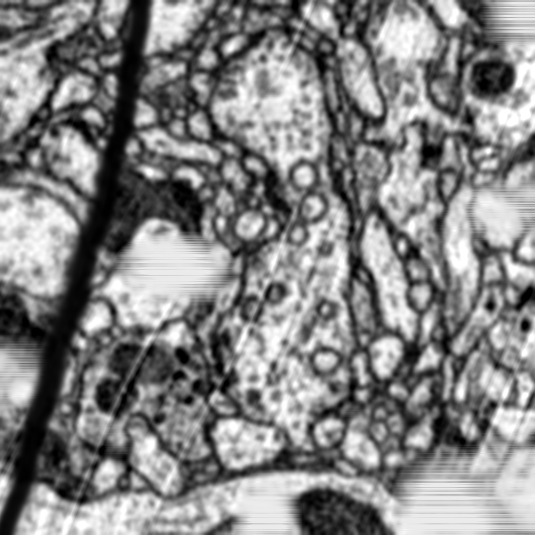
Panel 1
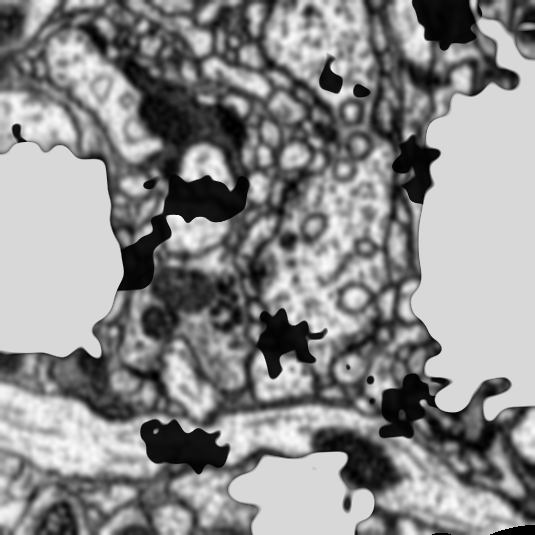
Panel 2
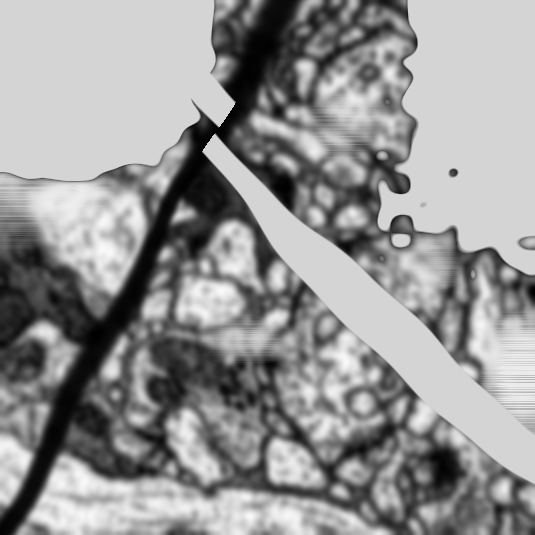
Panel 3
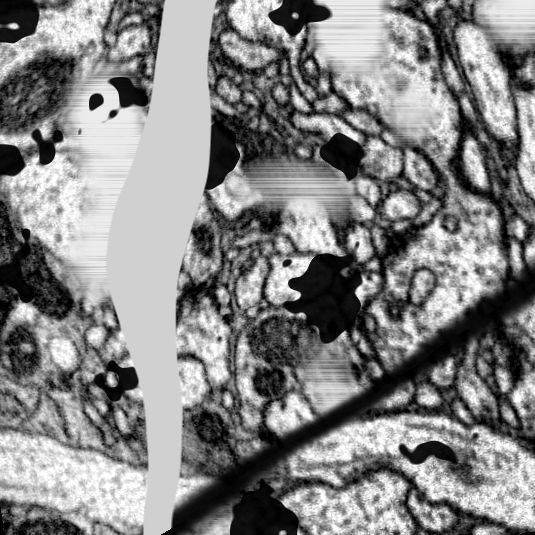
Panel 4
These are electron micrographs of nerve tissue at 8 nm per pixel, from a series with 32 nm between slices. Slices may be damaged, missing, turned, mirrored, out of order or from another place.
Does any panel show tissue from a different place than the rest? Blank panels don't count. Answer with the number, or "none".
none

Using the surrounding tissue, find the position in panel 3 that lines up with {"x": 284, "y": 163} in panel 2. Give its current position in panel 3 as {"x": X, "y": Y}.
{"x": 336, "y": 225}

